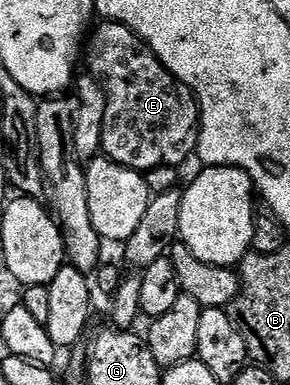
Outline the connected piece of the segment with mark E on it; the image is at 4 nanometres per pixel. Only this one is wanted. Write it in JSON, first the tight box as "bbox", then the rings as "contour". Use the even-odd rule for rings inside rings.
{"bbox":[86,21,200,173],"contour":[[[111,21],[101,22],[101,27],[91,32],[86,43],[87,70],[97,79],[108,97],[106,121],[102,125],[102,151],[118,165],[141,173],[155,167],[179,168],[188,158],[193,158],[196,143],[200,140],[200,105],[192,88],[176,79],[154,54],[126,25]]]}

